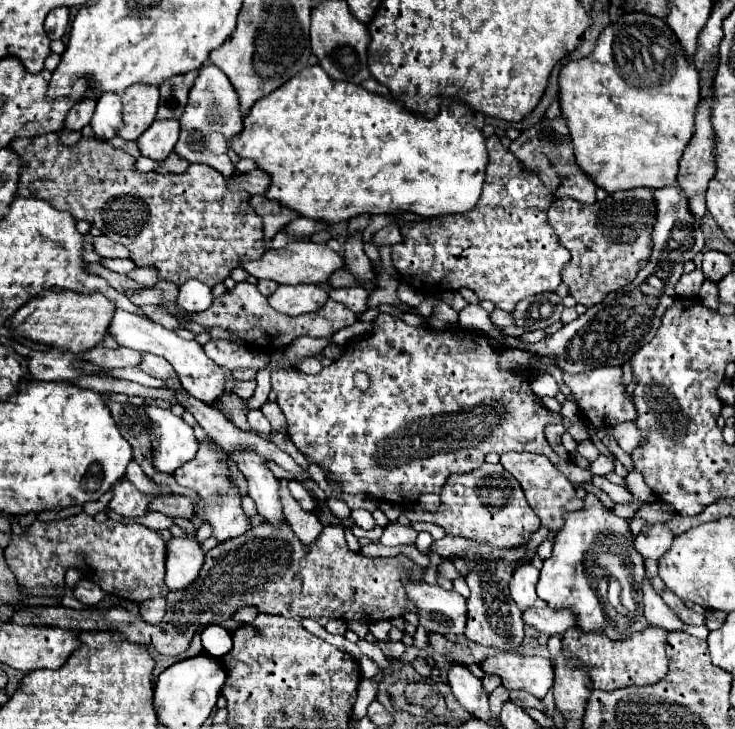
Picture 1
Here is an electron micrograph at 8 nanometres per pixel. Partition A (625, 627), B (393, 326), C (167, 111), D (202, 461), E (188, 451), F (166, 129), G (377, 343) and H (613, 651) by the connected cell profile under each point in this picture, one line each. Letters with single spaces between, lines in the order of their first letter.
A
B G
C
D
E
F
H

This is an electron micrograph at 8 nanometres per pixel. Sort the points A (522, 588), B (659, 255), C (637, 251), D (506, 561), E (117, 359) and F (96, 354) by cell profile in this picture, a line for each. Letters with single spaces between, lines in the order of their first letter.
A
B
C
D
E F

